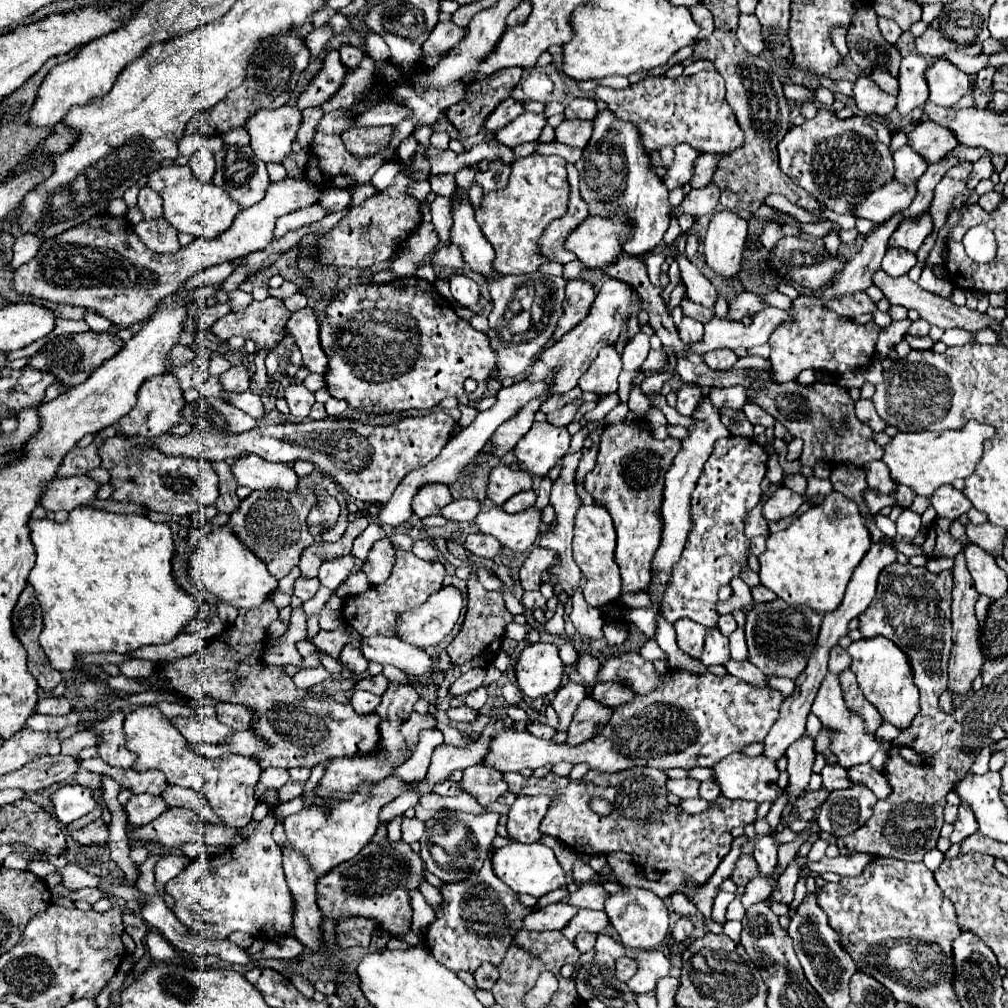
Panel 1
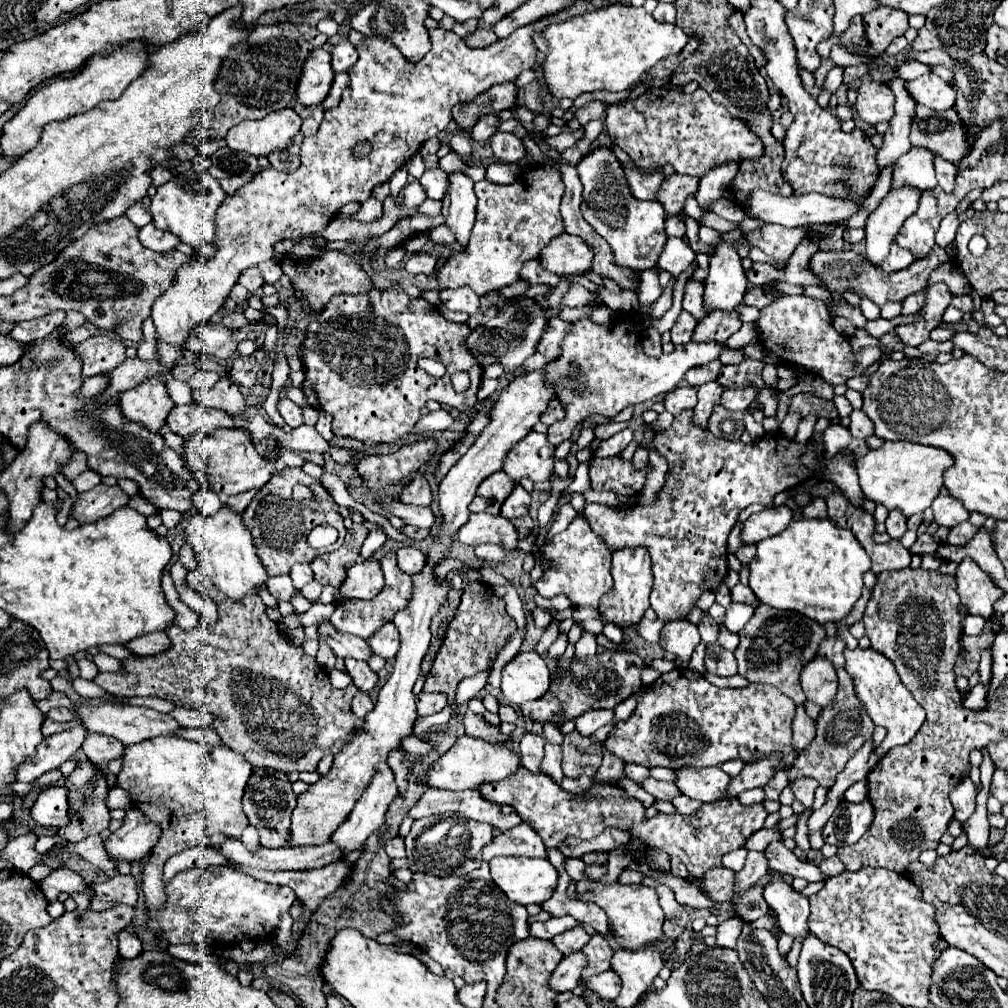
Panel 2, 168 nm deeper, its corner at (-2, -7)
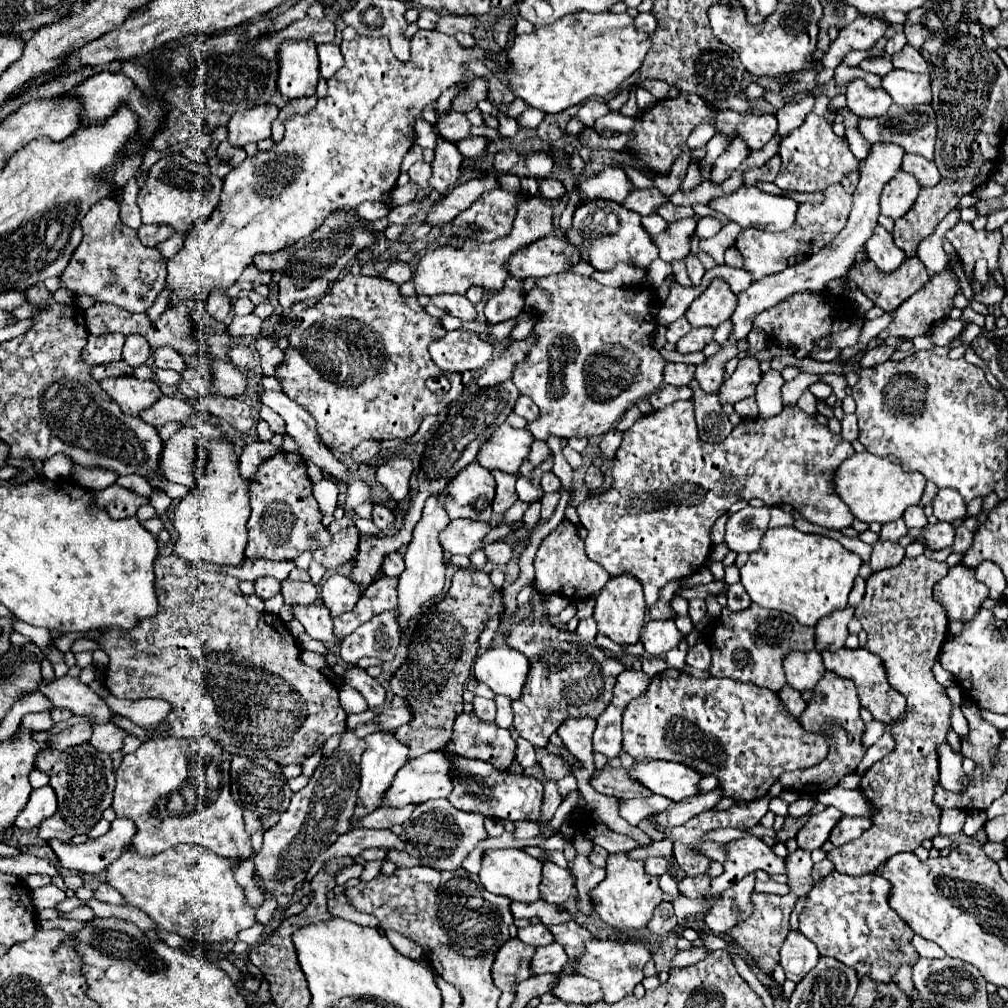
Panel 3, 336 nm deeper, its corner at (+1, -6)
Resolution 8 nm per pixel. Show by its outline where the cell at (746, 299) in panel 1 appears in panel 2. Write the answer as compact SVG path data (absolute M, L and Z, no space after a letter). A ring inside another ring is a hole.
M712 312L710 316L698 322L692 340L724 344L734 332L738 332L740 326L742 322L738 320L738 312Z

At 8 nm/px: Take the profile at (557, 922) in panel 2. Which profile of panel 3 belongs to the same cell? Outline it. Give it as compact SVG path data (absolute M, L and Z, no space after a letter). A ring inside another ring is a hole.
M537 923L537 925L527 925L523 929L519 929L517 937L527 943L527 945L533 945L533 947L541 947L541 945L549 945L553 941L553 935L551 931L547 929L547 925L543 923Z

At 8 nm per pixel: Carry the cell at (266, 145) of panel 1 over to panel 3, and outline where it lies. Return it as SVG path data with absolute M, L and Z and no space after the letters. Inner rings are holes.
M261 105L247 111L237 111L227 129L229 129L229 143L235 147L243 147L247 143L257 143L261 139L271 137L271 125L279 115L277 105Z

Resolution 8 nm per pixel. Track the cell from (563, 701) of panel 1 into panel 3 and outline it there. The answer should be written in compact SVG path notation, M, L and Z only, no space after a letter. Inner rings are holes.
M545 781L545 797L543 797L543 809L541 809L541 819L539 823L543 821L549 821L553 817L553 813L557 811L557 807L561 805L563 797L559 793L559 787L555 781Z

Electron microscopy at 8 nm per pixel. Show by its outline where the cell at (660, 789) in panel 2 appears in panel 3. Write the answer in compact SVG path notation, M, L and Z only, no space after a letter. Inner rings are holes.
M605 765L601 771L595 769L591 777L591 785L595 791L609 795L609 797L621 797L621 799L633 799L633 797L651 797L653 793L643 787L643 783L635 783L633 779L627 779L627 769L619 767L613 769Z

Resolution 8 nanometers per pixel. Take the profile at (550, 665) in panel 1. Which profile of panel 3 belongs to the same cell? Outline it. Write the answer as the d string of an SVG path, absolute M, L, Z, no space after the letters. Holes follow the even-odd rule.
M507 645L491 647L475 661L475 677L509 699L519 699L527 675L529 659Z

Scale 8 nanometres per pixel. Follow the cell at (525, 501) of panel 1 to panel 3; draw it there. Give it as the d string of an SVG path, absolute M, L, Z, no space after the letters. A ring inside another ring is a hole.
M493 471L493 475L497 481L497 495L493 501L493 511L503 515L517 501L517 491L515 491L517 475L507 475L503 471Z

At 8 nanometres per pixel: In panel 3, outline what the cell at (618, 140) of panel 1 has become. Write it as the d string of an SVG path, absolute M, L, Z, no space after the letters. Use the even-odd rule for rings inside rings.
M589 199L575 209L573 225L567 231L567 241L579 249L585 245L589 251L589 261L597 271L611 271L615 263L629 263L639 269L647 269L659 257L659 249L641 225L641 217L635 215L635 211L627 211L619 203L607 203L607 199Z

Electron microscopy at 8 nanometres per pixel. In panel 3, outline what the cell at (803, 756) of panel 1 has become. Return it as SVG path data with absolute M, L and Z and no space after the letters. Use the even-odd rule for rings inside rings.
M783 687L781 691L779 691L779 697L781 697L781 701L785 703L785 707L787 707L787 711L795 717L795 719L799 719L801 715L803 715L803 709L807 707L807 703L803 701L803 697L801 697L801 693L799 691L795 691L793 687Z

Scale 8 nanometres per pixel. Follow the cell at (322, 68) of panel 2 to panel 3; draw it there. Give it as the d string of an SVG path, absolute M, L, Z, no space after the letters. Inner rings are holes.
M285 41L279 49L279 93L287 99L315 95L319 81L317 45L305 41Z

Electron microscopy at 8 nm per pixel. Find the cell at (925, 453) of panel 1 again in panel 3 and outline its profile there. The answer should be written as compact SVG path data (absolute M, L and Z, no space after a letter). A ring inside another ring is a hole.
M869 451L855 453L841 463L835 471L835 485L839 497L849 505L853 515L867 523L889 523L903 517L907 507L921 503L921 493L927 479L921 473L905 471L895 457L875 457Z

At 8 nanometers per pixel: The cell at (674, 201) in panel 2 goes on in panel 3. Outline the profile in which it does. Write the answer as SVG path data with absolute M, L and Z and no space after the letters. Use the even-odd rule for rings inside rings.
M649 187L649 189L635 189L623 201L623 207L637 211L639 215L651 215L657 213L659 205L667 205L667 203L669 203L669 195L665 195L657 187Z

